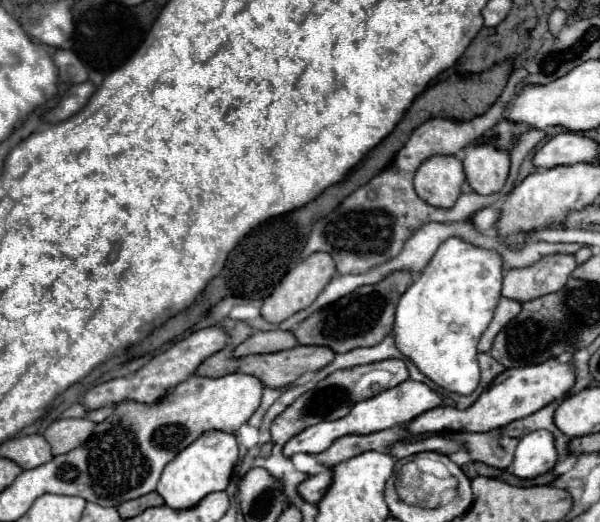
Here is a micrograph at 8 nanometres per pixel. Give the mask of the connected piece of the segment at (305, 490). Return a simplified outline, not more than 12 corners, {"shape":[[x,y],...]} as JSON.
{"shape":[[330,471],[308,477],[298,485],[298,495],[316,505],[330,485]]}

